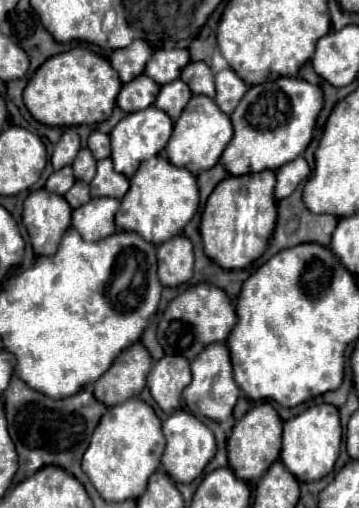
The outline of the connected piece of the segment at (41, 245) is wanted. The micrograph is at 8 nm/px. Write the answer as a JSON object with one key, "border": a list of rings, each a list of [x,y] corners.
{"border":[[[46,189],[32,191],[24,201],[22,221],[36,255],[54,255],[64,231],[70,227],[72,207],[62,195]]]}

